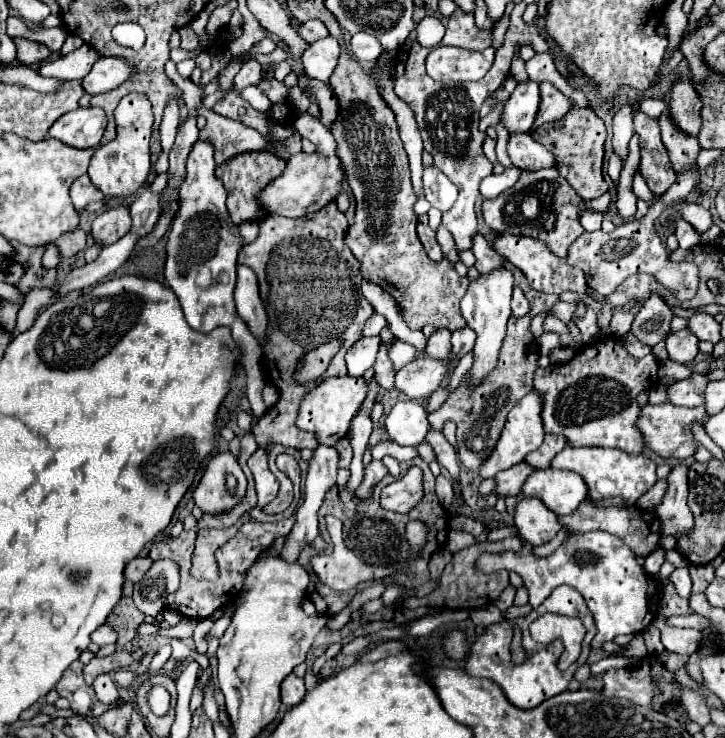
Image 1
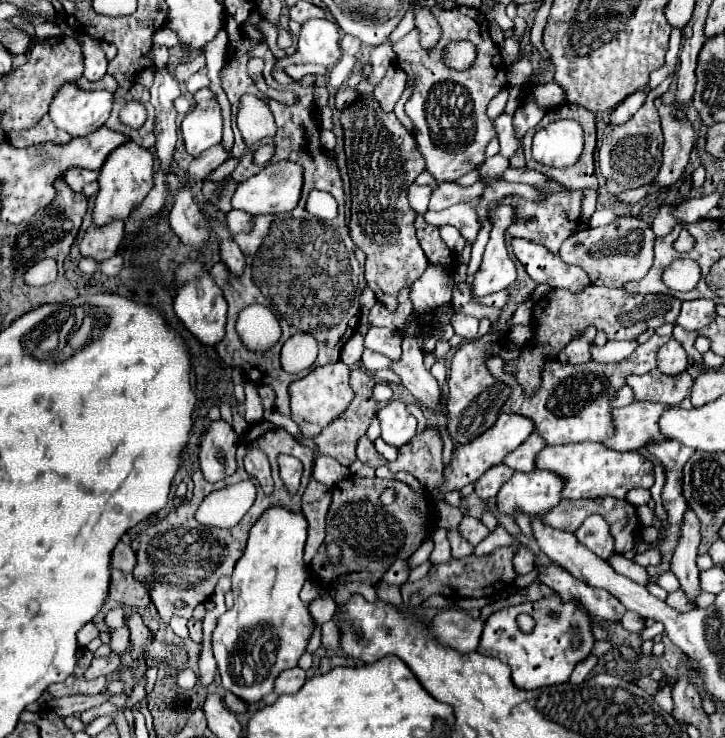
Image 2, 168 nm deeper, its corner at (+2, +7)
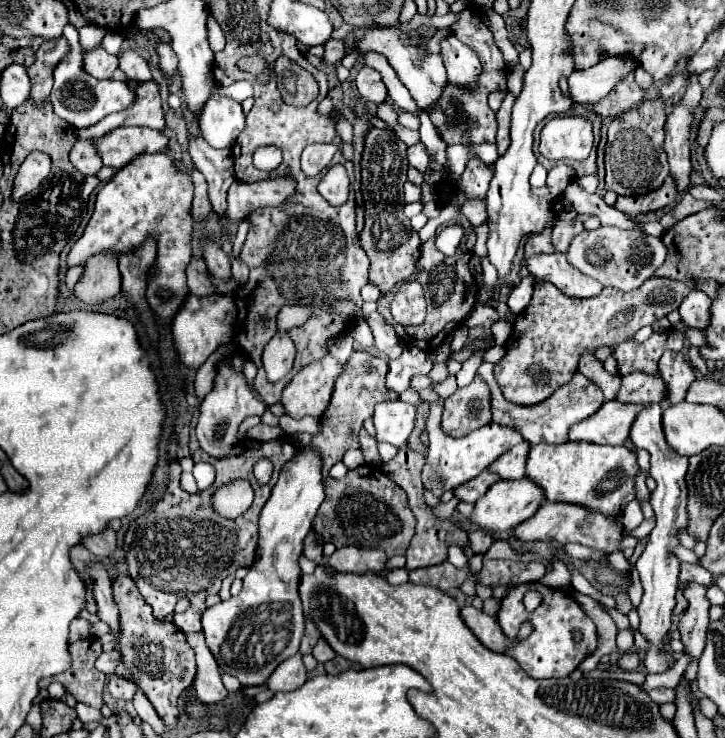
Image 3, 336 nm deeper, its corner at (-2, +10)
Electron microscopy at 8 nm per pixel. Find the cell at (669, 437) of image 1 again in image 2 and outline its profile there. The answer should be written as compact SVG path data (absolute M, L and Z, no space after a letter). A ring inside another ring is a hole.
M633 401L623 409L613 409L615 435L603 445L615 451L639 451L647 445L667 441L659 431L659 417L669 409L669 405L659 405L651 401Z

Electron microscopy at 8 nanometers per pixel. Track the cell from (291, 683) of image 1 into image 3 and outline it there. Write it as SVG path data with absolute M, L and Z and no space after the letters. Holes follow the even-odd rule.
M295 654L293 658L281 662L275 668L271 678L267 680L267 688L271 688L273 692L293 692L299 686L303 686L305 680L307 680L307 670L301 662L301 656Z

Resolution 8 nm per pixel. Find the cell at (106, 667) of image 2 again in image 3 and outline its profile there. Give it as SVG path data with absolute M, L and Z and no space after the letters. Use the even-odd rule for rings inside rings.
M111 650L111 652L103 652L103 654L97 658L95 668L101 670L103 674L111 676L111 674L115 674L115 668L117 668L119 662L121 662L121 654L119 654L117 650Z

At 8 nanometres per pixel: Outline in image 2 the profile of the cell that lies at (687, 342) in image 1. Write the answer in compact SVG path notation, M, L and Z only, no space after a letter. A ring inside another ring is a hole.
M669 339L667 345L663 345L657 353L657 367L659 367L659 371L663 371L667 375L677 375L677 373L685 371L687 365L689 365L687 353L685 353L683 345L675 339Z

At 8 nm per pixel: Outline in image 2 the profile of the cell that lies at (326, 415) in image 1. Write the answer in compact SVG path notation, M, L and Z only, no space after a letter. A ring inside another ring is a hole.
M343 361L313 367L303 379L297 379L291 387L291 419L301 427L303 437L315 439L331 421L339 419L345 413L349 403L355 397L355 391L349 385L349 367Z

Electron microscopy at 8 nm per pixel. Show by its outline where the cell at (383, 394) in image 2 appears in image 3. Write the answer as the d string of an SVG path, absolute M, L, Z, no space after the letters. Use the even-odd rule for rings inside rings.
M405 346L401 356L395 360L389 360L389 372L387 372L387 388L401 394L411 386L411 378L419 374L427 374L433 368L433 362L427 352L419 348Z

